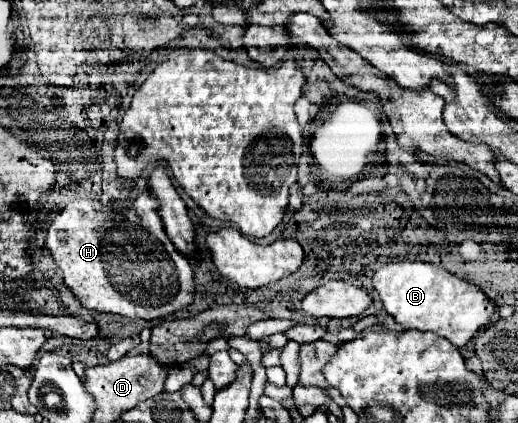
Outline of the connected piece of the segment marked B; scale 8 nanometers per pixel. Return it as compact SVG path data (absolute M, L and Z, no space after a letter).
M387 263L375 271L373 287L379 293L385 311L393 315L403 329L435 331L439 337L449 339L455 347L465 347L493 315L493 303L477 285L471 285L429 263Z

